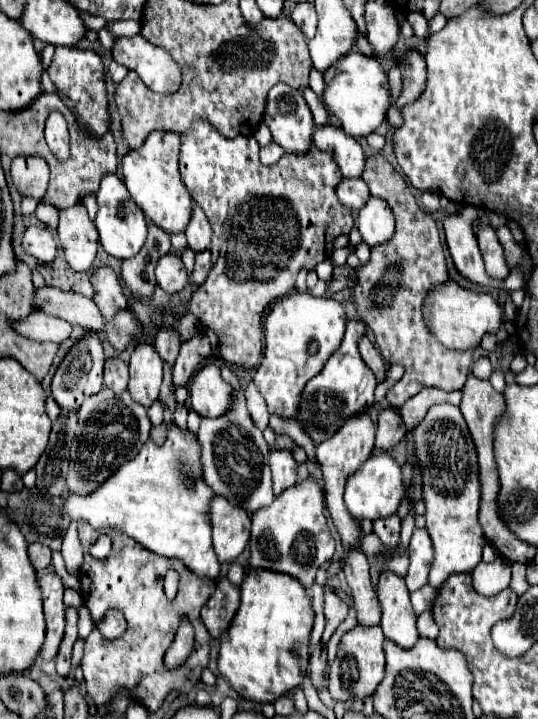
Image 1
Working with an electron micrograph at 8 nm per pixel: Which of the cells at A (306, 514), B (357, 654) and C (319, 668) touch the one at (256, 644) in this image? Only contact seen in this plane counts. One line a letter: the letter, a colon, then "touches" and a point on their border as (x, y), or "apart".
A: touches (281, 573)
B: apart
C: touches (309, 661)

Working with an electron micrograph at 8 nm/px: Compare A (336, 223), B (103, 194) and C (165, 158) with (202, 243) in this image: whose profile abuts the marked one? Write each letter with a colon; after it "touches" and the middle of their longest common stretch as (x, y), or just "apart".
A: touches (208, 222)
B: apart
C: touches (189, 218)

